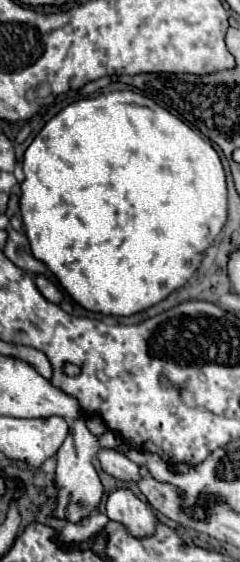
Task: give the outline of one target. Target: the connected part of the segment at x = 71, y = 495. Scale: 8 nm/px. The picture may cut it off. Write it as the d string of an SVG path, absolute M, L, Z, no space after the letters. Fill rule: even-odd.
M76 418L70 422L68 438L64 440L64 444L58 450L58 466L56 466L56 484L58 484L56 516L58 518L66 518L70 522L76 522L82 516L86 516L98 508L104 488L102 488L100 478L92 466L92 458L96 456L96 452L100 448L116 448L120 444L122 444L122 438L110 430L106 434L102 434L102 438L94 438L82 418Z

